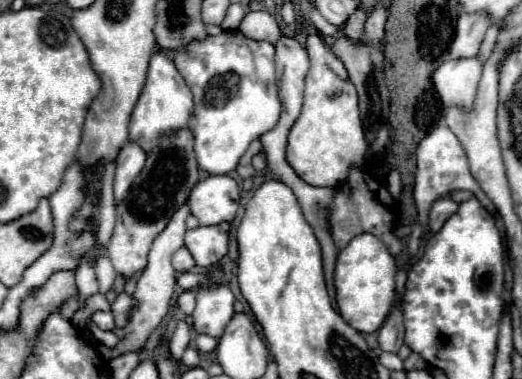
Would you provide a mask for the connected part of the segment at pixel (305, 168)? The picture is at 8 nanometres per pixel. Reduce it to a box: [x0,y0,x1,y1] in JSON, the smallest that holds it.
[288,34,368,186]

